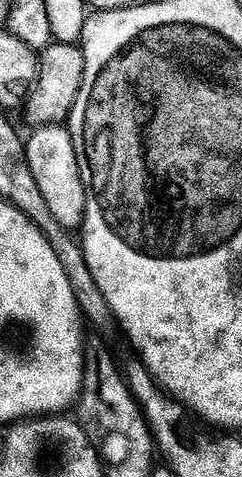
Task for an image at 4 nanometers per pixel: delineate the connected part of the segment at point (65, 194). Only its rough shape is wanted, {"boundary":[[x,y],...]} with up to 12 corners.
{"boundary":[[57,128],[27,140],[27,165],[52,217],[75,232],[87,195],[72,139]]}

